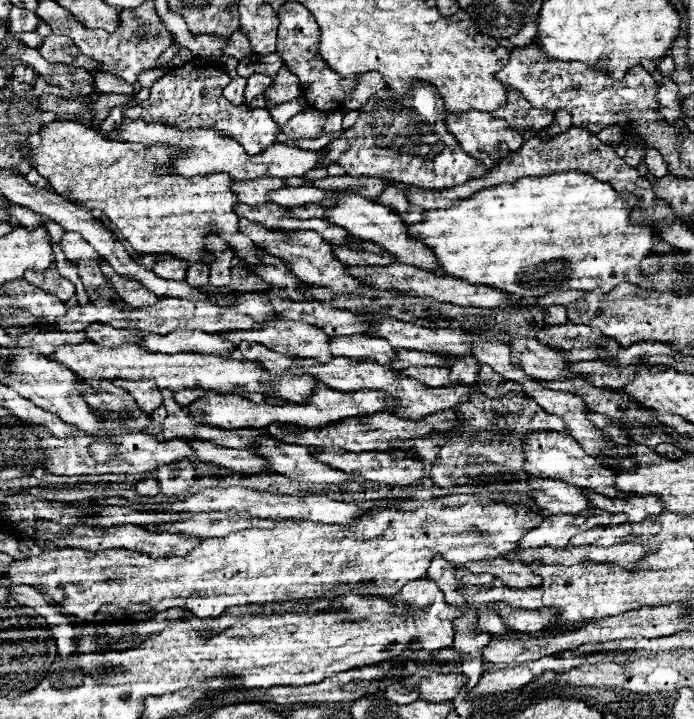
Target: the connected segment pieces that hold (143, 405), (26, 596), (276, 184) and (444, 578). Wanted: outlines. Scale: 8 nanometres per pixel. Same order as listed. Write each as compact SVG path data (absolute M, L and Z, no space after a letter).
M142 380L138 384L124 384L130 394L136 398L138 406L142 412L146 414L152 414L160 404L162 404L162 392L160 388L154 384L154 380Z
M13 585L10 587L10 597L19 605L37 607L46 604L43 595L29 585Z
M258 178L258 180L248 180L248 182L236 182L232 184L232 190L238 194L238 200L250 206L260 206L268 202L268 194L276 192L278 188L284 188L286 182L282 178Z
M440 554L432 558L432 564L428 568L428 578L434 580L444 594L452 594L460 588L460 582L456 580L454 574L456 574L456 566L452 562L444 560Z

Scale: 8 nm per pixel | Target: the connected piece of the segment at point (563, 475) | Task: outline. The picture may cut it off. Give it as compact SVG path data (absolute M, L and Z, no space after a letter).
M532 432L532 434L524 436L522 442L524 442L524 452L526 452L524 472L528 472L530 476L562 480L562 482L610 496L610 498L628 498L630 496L630 494L618 492L614 488L614 470L608 466L602 466L598 458L588 456L572 436L560 434L560 432Z

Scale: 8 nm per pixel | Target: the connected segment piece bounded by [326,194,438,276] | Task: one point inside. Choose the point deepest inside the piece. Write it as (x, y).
(365, 219)

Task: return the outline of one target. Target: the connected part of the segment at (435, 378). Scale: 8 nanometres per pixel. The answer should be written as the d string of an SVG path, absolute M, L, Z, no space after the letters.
M412 366L402 370L402 376L410 376L420 380L427 387L443 387L450 384L450 368L446 367L430 367L422 368L422 366Z

